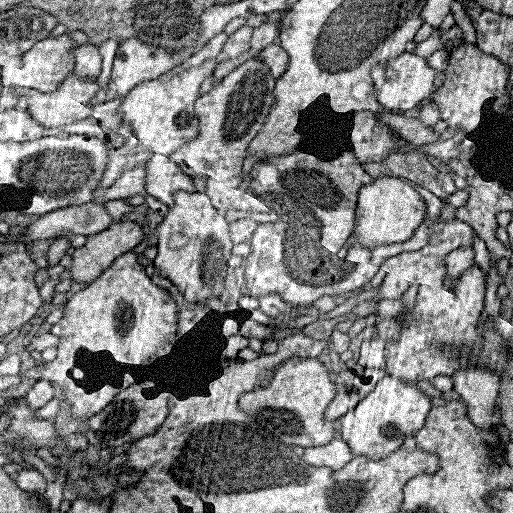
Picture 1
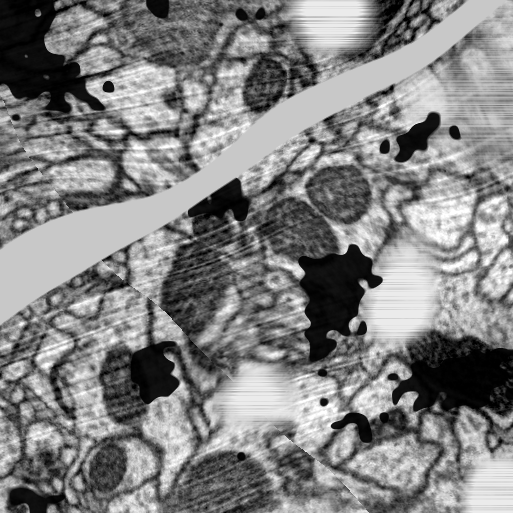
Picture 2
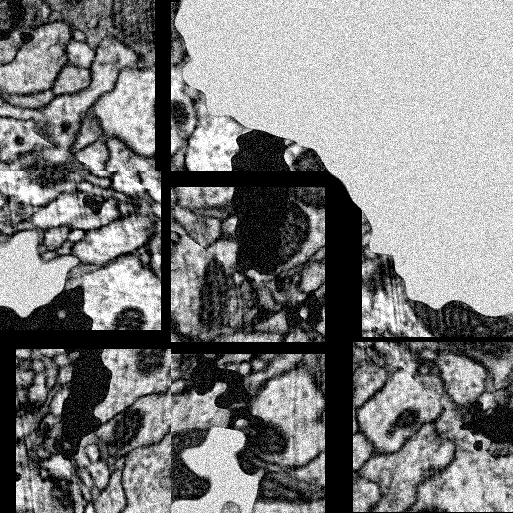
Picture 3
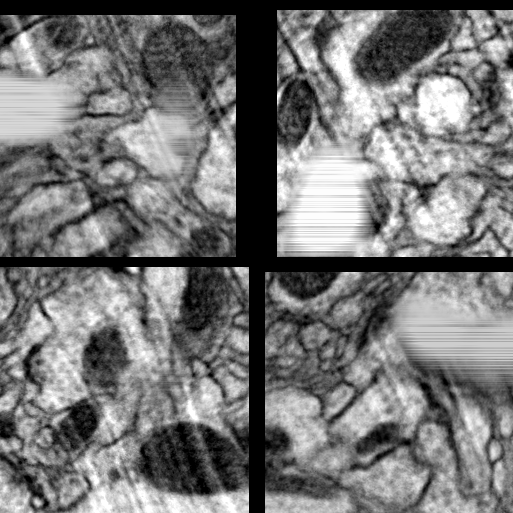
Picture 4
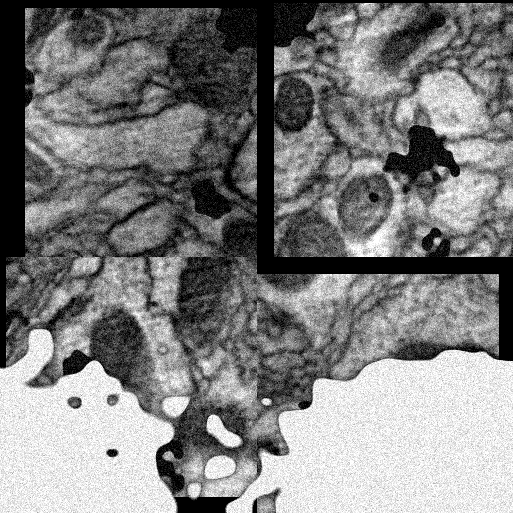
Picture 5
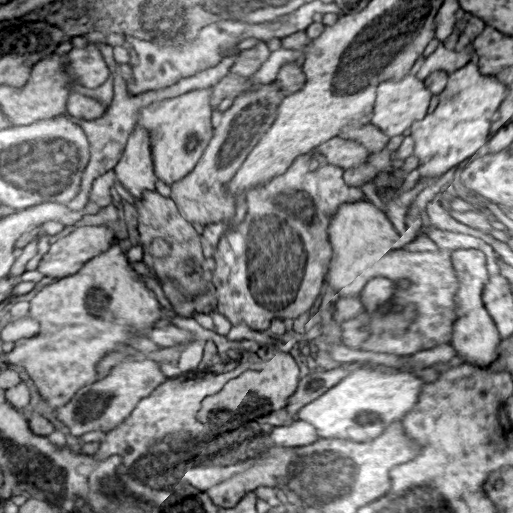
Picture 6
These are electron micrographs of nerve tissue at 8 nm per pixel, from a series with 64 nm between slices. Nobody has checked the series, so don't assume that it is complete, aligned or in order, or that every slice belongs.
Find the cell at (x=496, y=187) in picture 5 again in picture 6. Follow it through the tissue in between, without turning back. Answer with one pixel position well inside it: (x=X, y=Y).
(x=363, y=239)

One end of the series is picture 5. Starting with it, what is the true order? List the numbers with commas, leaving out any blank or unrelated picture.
5, 2, 4, 3, 1, 6

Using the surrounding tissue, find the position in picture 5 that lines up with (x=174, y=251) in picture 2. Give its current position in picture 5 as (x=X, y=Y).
(x=206, y=256)

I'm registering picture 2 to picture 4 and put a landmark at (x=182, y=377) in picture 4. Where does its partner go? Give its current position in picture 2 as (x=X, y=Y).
(x=201, y=396)

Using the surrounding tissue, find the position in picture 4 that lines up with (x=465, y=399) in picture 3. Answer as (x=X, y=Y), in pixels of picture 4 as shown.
(x=472, y=447)

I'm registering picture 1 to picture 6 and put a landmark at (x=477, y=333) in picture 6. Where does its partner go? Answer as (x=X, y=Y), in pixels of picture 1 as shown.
(x=474, y=364)

